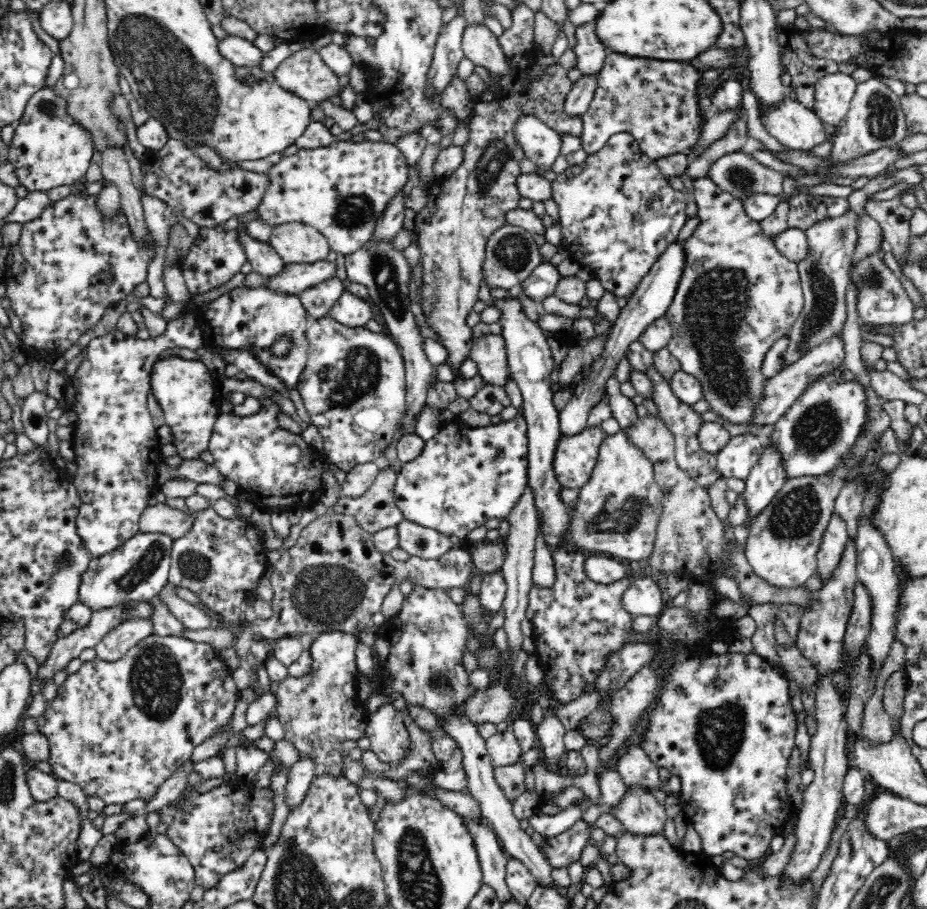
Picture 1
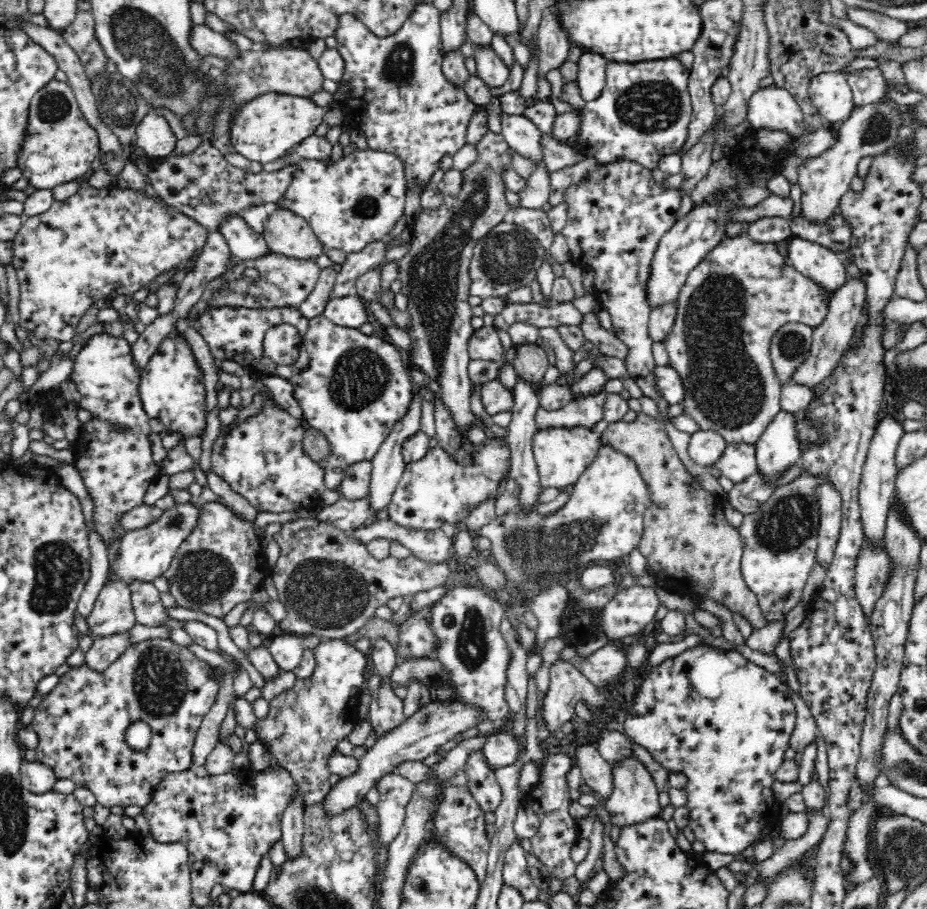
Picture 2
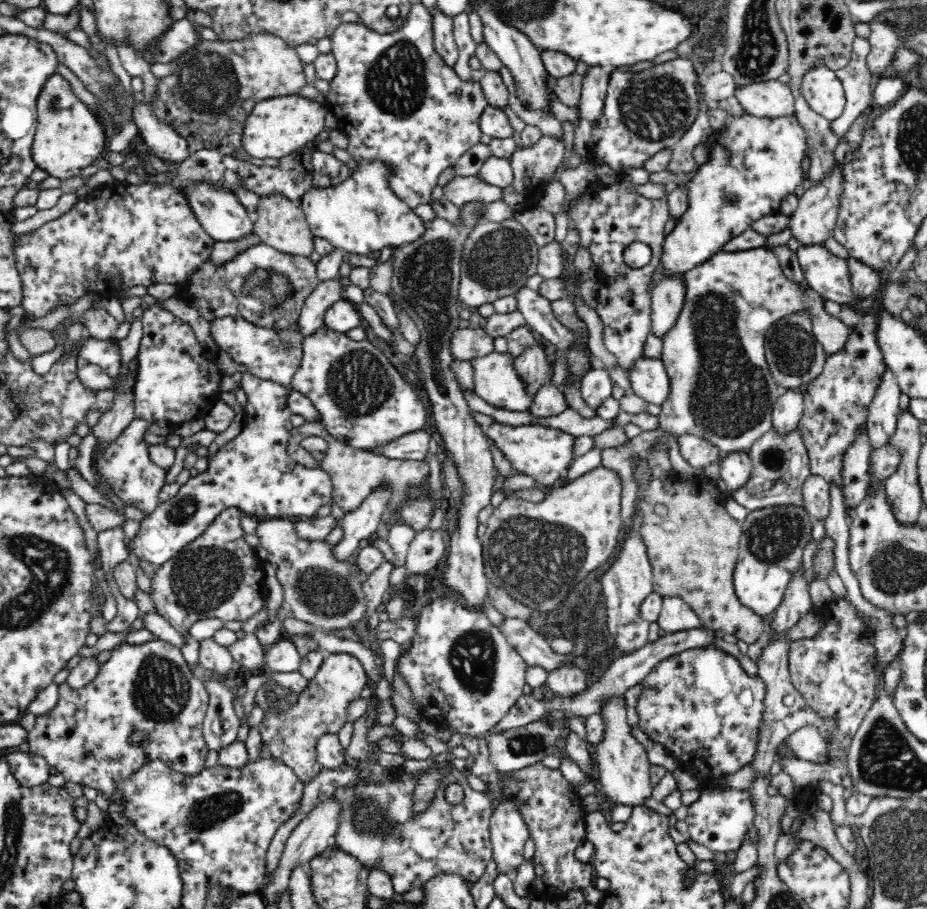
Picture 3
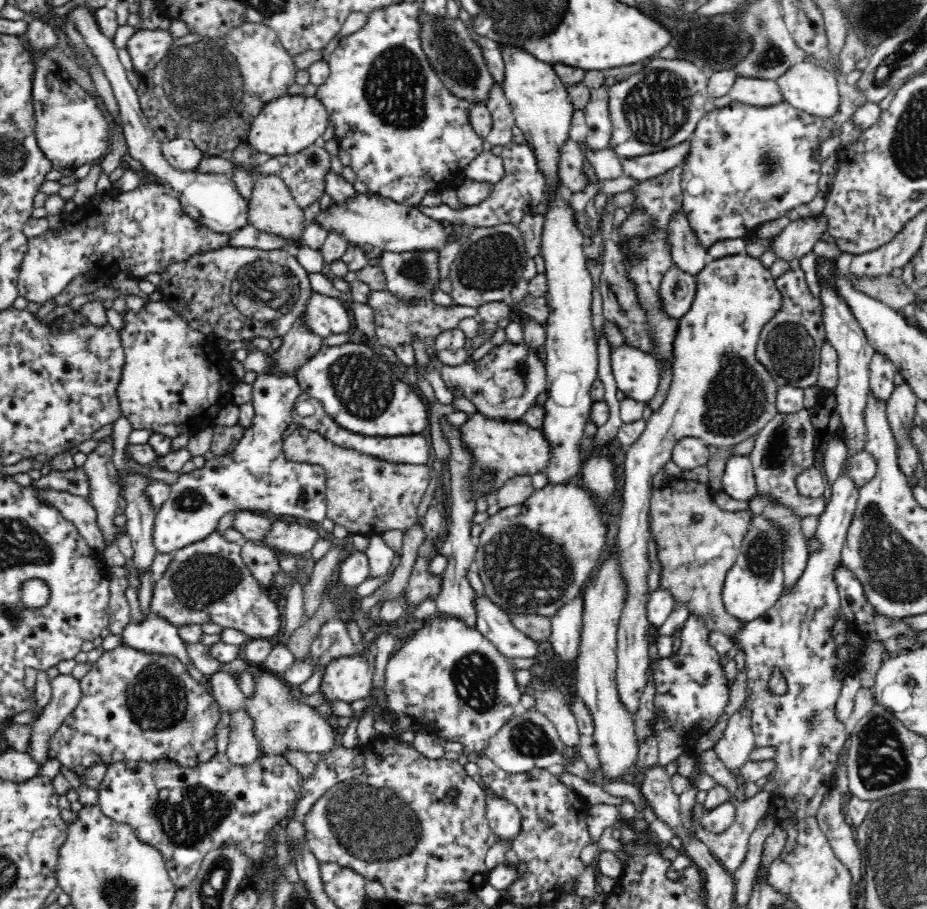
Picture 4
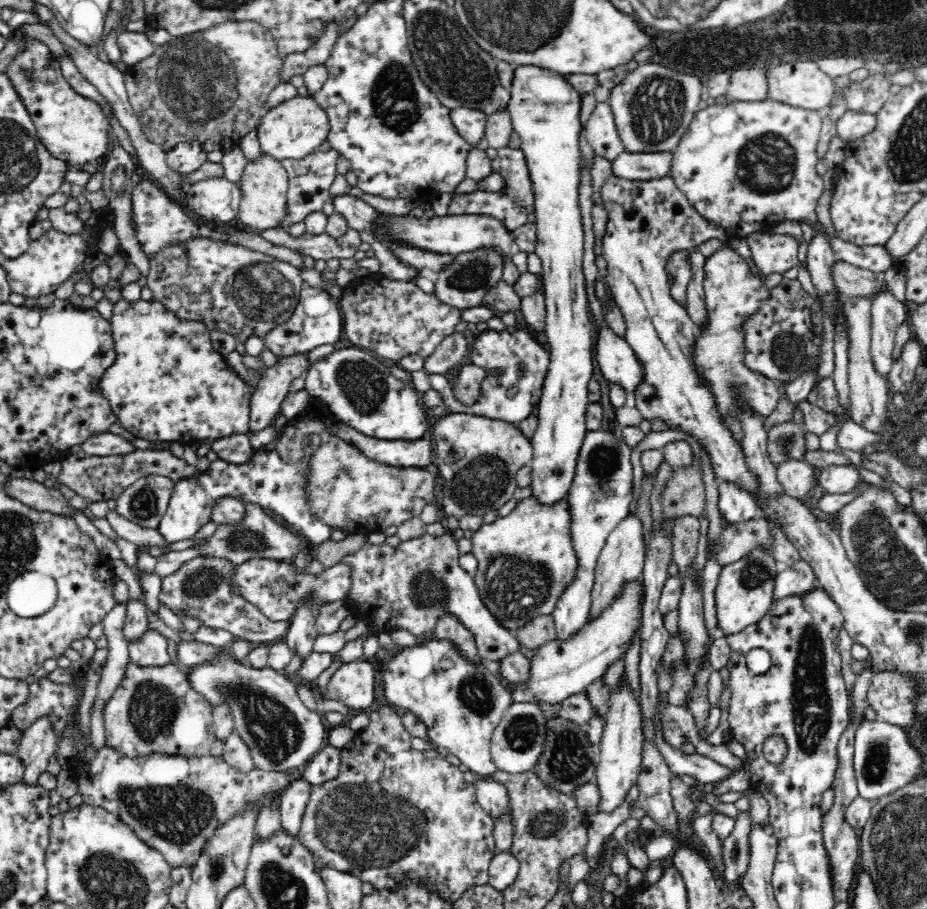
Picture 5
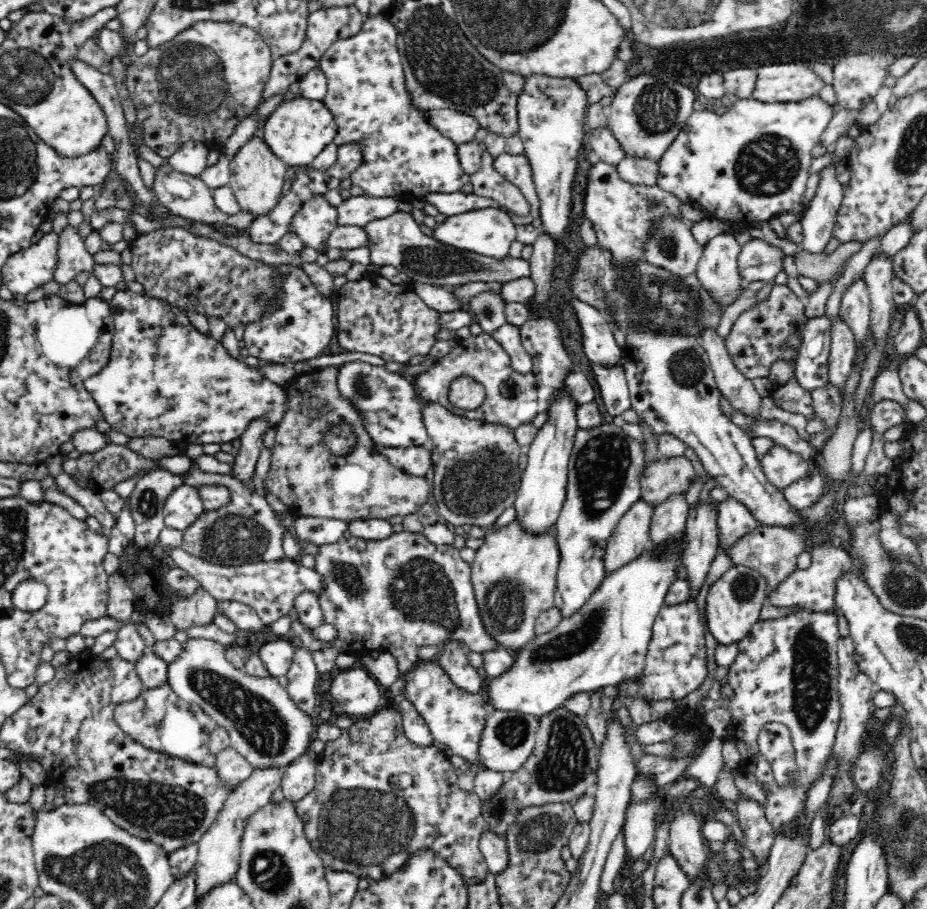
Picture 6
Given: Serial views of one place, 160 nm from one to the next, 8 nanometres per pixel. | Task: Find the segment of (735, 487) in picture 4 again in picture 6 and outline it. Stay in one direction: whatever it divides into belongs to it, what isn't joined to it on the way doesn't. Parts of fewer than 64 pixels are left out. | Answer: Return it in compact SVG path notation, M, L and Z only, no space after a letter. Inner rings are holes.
M732 497L719 504L718 516L718 547L728 556L739 538L760 525L748 508Z

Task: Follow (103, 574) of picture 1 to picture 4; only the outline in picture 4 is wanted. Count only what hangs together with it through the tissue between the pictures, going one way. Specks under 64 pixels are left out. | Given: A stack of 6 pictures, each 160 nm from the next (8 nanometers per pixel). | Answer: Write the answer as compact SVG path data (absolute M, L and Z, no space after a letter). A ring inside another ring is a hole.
M258 375L253 383L251 403L256 411L252 426L246 429L244 438L238 442L236 450L228 456L217 456L190 472L180 473L178 481L171 485L168 500L157 510L153 538L158 553L172 553L185 548L196 541L210 536L216 530L220 518L235 509L251 509L254 513L275 514L276 516L293 516L302 518L312 524L320 523L326 518L326 474L322 466L292 461L285 458L283 452L283 432L293 422L297 398L303 393L300 383L294 377L274 377L274 375Z

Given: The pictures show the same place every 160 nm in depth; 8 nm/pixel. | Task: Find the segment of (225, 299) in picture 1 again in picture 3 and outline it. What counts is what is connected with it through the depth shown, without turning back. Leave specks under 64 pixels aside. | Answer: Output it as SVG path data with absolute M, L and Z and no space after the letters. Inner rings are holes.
M226 317L211 322L211 333L221 350L230 354L238 364L244 364L250 374L292 388L292 378L303 356L300 332L283 334L281 331L256 326L244 319Z

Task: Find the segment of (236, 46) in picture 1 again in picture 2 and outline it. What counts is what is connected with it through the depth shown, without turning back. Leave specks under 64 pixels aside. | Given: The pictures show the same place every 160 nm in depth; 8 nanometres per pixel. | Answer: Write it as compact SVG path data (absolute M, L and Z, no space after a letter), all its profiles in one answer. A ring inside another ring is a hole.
M192 24L191 46L198 54L206 56L212 54L212 56L218 56L218 58L236 58L236 56L240 56L241 52L230 40L227 40L222 34L211 30L204 24Z

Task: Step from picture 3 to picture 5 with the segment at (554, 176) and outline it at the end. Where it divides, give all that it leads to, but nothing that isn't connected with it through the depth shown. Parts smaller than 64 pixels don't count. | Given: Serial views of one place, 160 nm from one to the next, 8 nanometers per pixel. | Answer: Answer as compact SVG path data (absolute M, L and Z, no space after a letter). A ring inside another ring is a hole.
M504 147L497 150L497 156L491 163L493 170L505 178L506 192L493 193L478 190L470 193L454 192L450 200L449 215L488 214L500 220L508 230L516 230L518 226L528 223L529 214L535 213L535 196L526 157L521 149Z

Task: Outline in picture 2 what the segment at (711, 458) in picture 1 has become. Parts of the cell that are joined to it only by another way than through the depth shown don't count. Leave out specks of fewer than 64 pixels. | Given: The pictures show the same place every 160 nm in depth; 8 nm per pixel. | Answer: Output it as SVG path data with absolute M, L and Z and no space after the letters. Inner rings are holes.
M620 159L615 163L601 163L581 181L569 186L563 194L568 205L568 220L561 232L569 246L570 260L580 266L582 271L592 270L595 298L598 307L608 311L611 318L611 332L626 347L628 356L624 365L628 375L640 387L645 397L653 398L656 407L665 415L669 404L660 397L654 383L654 362L652 343L648 332L649 314L653 309L647 300L647 282L650 278L651 264L662 235L677 222L676 212L680 208L682 194L679 189L662 189L650 175L650 170L642 165Z

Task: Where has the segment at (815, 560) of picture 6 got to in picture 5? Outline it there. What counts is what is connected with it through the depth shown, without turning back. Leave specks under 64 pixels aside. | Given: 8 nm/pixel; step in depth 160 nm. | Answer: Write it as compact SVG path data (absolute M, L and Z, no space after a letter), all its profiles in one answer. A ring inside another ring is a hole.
M805 561L789 565L778 573L774 580L773 601L779 601L792 595L804 596L818 587L814 569Z

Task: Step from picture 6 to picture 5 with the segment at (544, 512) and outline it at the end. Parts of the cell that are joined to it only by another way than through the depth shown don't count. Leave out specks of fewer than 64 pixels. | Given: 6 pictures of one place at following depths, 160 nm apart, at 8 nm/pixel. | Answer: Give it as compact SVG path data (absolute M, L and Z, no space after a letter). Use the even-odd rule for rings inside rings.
M517 66L511 86L511 99L507 110L511 116L513 129L518 132L522 143L520 149L526 157L535 196L535 225L537 243L535 253L541 258L543 291L545 294L545 330L548 340L550 362L541 398L538 403L537 429L531 439L533 458L531 468L531 497L540 505L555 505L566 498L570 491L578 461L578 456L588 430L585 417L589 406L588 382L594 376L594 326L588 318L588 297L583 271L584 225L580 209L578 187L581 170L579 138L581 123L581 94L574 89L564 75L540 69L536 66Z

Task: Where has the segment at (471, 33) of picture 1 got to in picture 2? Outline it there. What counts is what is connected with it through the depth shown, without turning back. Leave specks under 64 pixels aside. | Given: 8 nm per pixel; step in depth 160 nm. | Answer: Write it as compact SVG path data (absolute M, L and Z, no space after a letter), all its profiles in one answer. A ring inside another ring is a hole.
M475 46L473 56L476 58L478 77L490 90L500 88L508 80L511 70L498 58L492 47Z

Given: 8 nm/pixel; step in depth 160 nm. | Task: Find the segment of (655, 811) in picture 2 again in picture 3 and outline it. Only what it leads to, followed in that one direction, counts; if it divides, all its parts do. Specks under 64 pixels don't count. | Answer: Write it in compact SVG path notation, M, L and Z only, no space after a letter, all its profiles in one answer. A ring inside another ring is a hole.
M617 695L604 702L598 710L604 726L602 740L592 747L592 756L596 764L595 780L600 790L610 797L612 804L627 804L634 807L644 804L644 798L652 796L650 785L650 762L642 743L634 737L632 727L626 718L625 696Z

